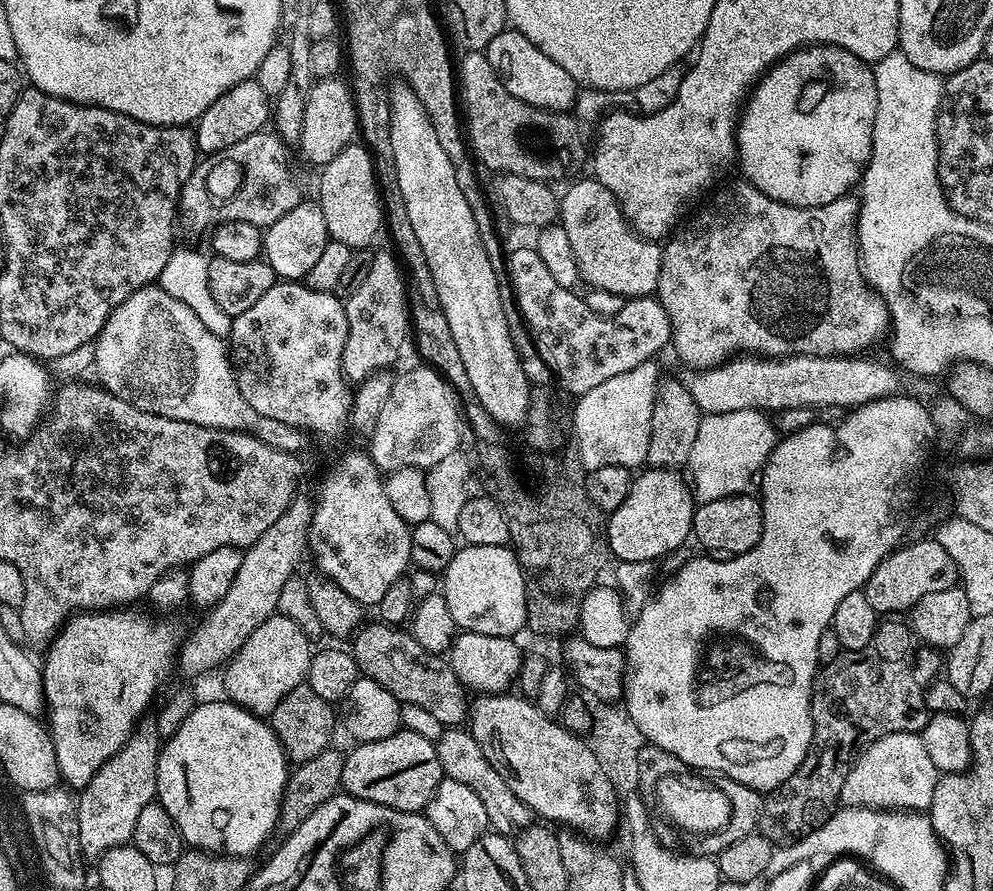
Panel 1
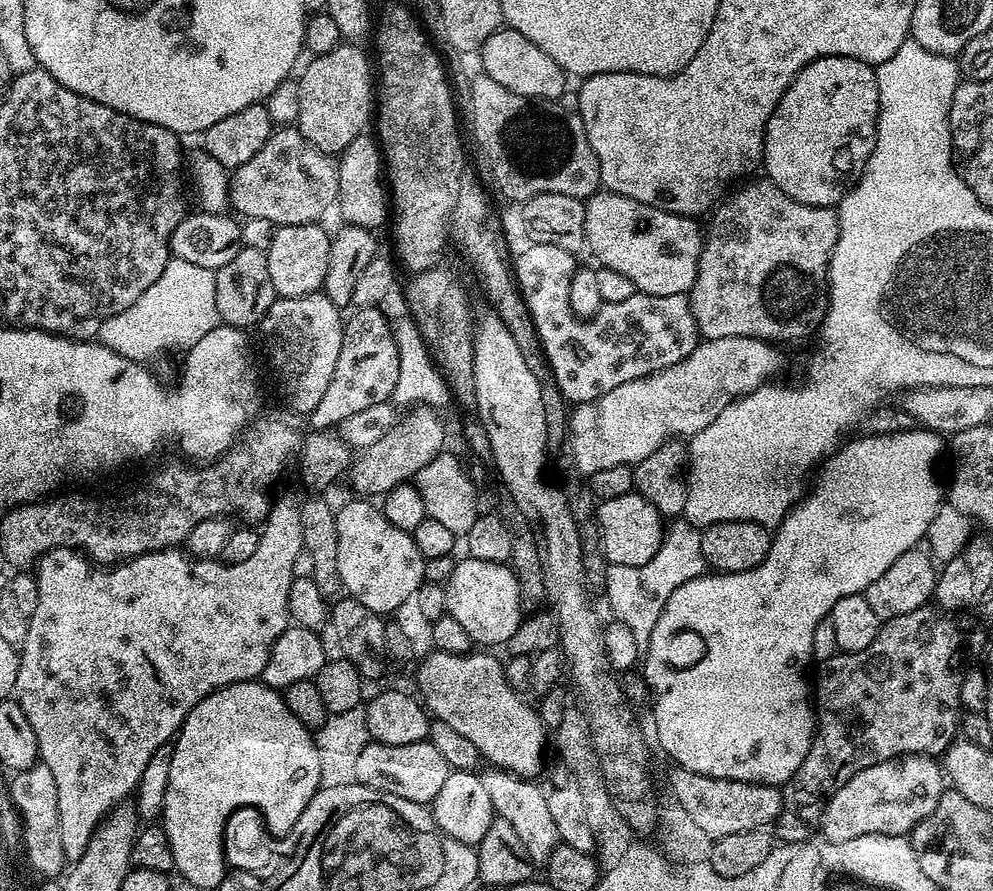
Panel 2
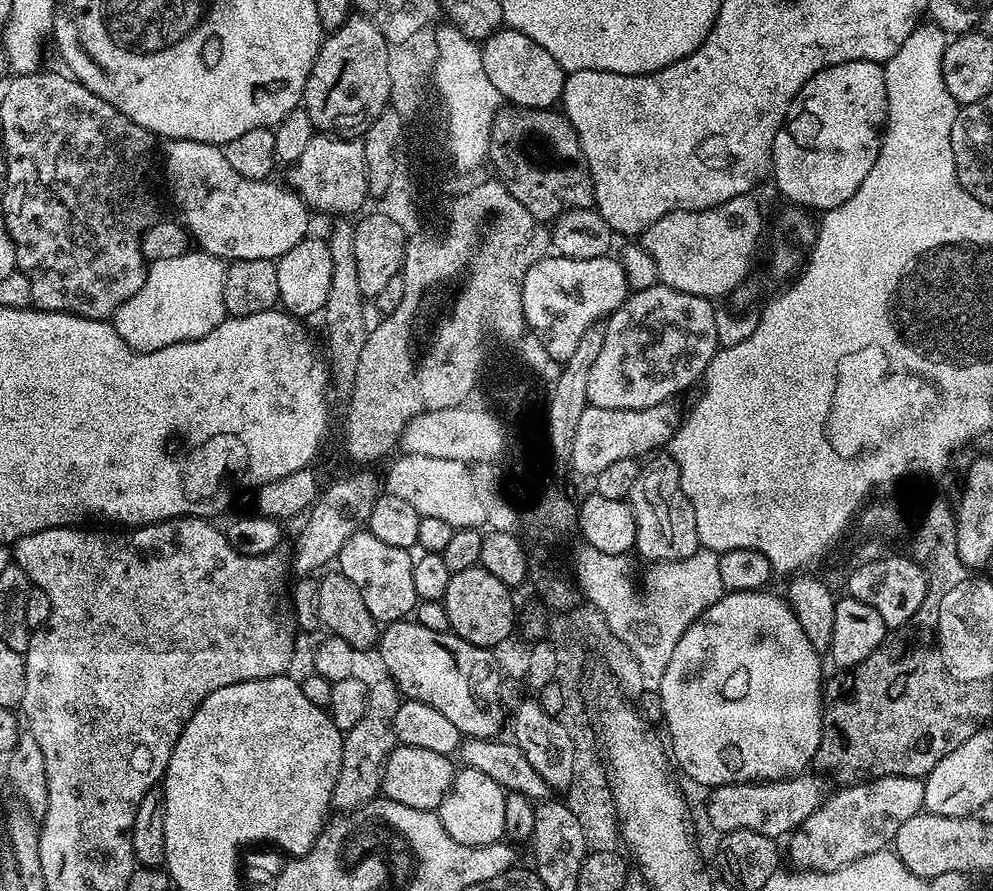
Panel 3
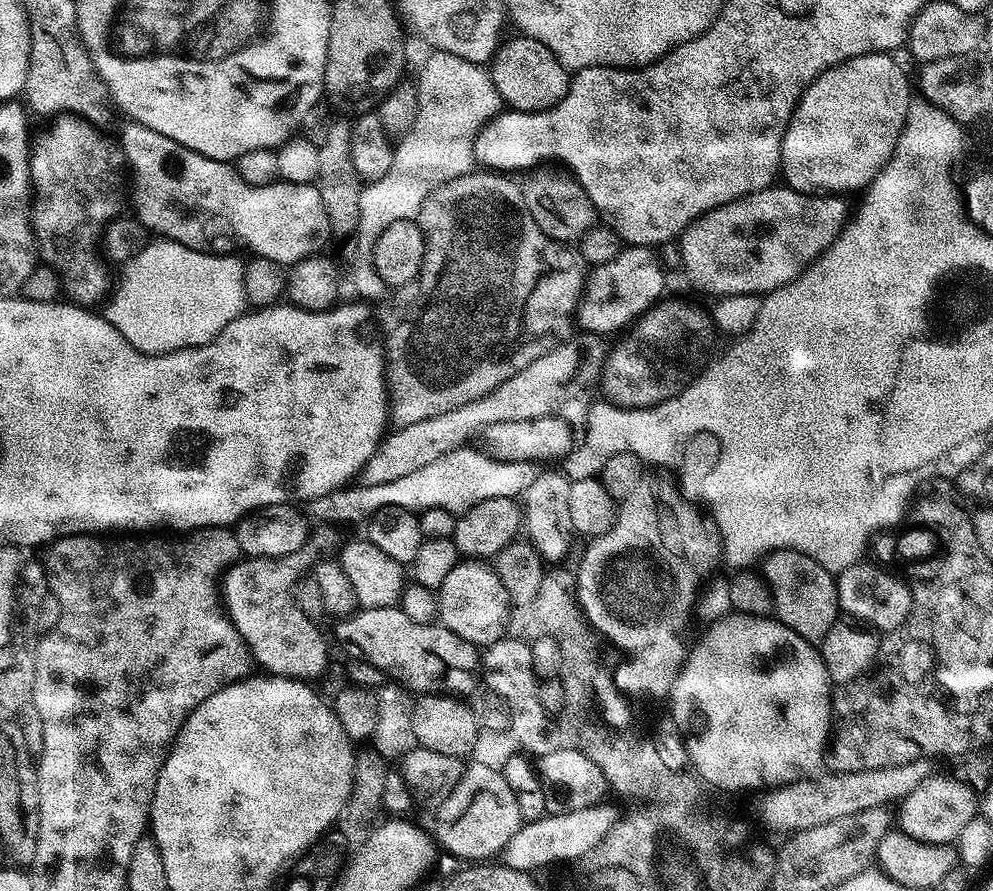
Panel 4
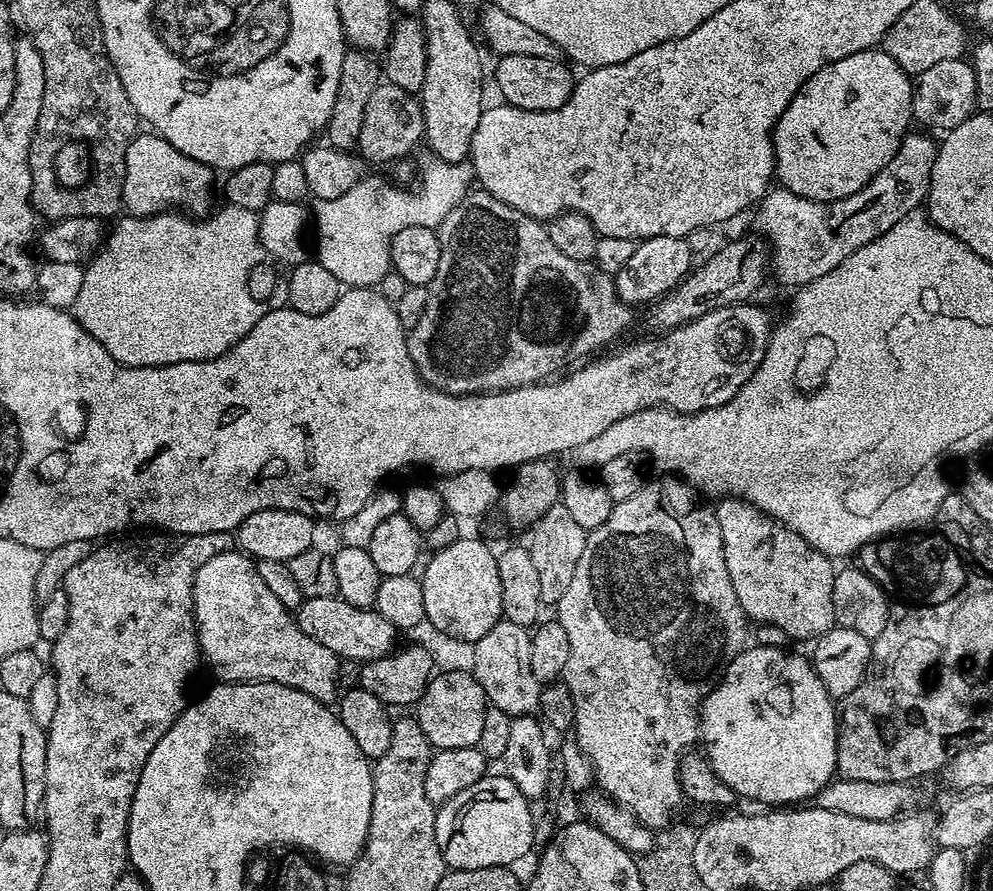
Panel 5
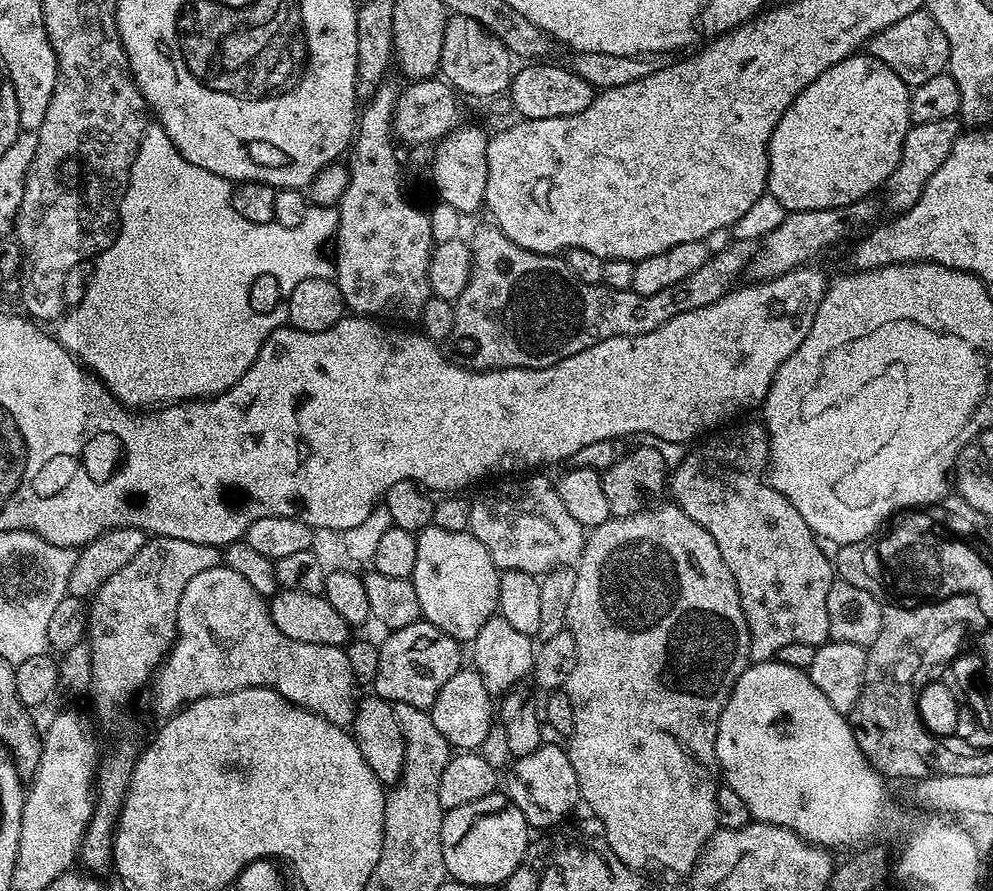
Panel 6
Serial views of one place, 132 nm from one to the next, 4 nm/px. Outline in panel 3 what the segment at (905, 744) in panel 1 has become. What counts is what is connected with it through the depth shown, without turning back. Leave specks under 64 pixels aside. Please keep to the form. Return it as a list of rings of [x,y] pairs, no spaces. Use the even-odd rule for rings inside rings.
[[[877,776],[874,780],[866,780],[859,784],[850,784],[841,787],[840,792],[836,792],[827,797],[823,804],[818,806],[818,810],[814,810],[814,814],[810,814],[810,818],[806,818],[804,824],[797,826],[796,831],[787,837],[788,852],[786,848],[786,856],[793,860],[795,867],[800,870],[811,870],[813,872],[833,872],[842,866],[846,866],[850,862],[854,862],[858,858],[862,858],[866,854],[874,854],[875,852],[883,852],[895,841],[898,826],[902,826],[902,822],[906,822],[906,818],[914,818],[924,808],[924,780],[918,776]]]

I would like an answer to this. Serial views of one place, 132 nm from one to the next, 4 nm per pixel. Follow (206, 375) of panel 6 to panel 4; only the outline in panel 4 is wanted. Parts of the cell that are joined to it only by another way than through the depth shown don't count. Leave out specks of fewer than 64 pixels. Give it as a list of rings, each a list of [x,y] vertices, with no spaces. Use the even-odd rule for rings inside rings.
[[[156,238],[153,240],[153,244],[148,244],[141,252],[133,254],[132,261],[125,266],[124,273],[120,276],[120,285],[117,286],[116,293],[114,293],[114,288],[111,295],[107,297],[107,300],[109,300],[106,319],[116,328],[118,334],[122,334],[122,338],[126,338],[126,342],[130,342],[130,346],[134,346],[138,352],[147,352],[150,356],[156,356],[159,352],[173,352],[179,348],[199,348],[202,344],[210,343],[227,324],[244,315],[246,301],[244,298],[245,261],[243,259],[239,260],[236,256],[219,256],[216,250],[201,250],[199,247],[188,247],[170,239]]]

